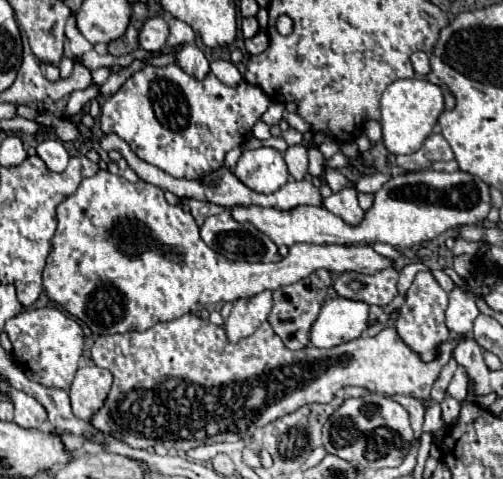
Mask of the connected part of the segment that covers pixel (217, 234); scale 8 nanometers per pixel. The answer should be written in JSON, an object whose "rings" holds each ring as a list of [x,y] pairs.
{"rings":[[[229,212],[209,216],[199,228],[201,240],[213,248],[217,254],[223,254],[229,260],[245,262],[277,262],[277,246],[263,232],[251,224],[241,224],[231,218]]]}

